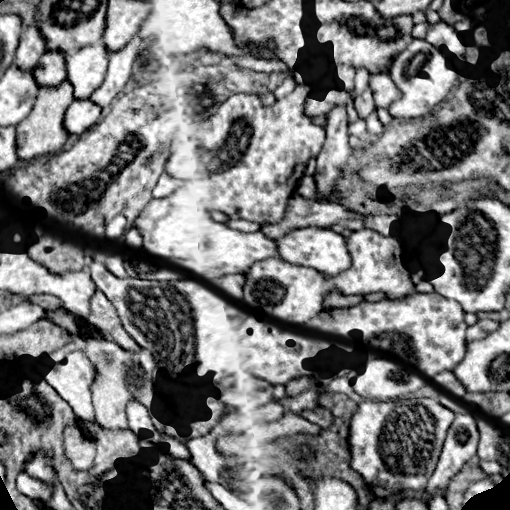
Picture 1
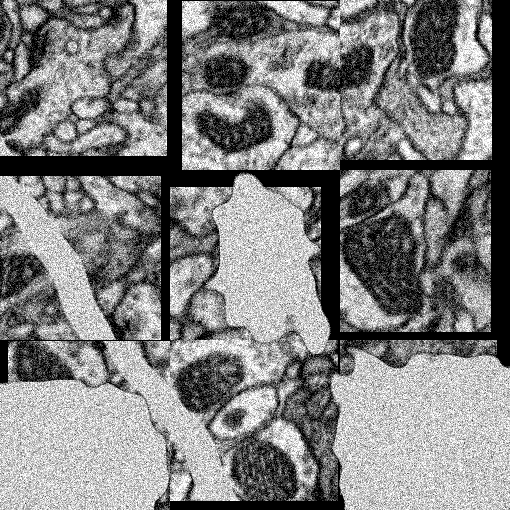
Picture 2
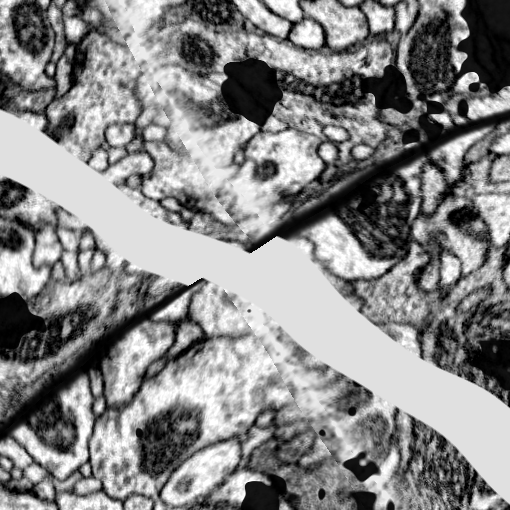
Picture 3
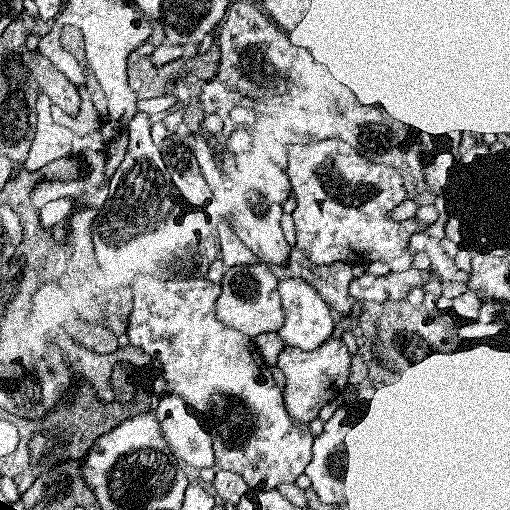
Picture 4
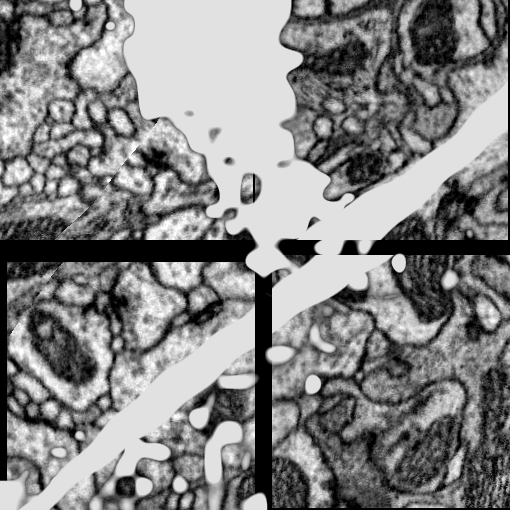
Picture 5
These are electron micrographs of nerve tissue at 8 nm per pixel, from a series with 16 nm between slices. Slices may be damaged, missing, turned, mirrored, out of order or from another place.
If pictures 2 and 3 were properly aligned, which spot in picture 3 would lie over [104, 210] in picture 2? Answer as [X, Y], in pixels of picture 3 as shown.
[113, 262]

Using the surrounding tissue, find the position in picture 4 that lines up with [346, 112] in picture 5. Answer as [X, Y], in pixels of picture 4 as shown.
[225, 115]

